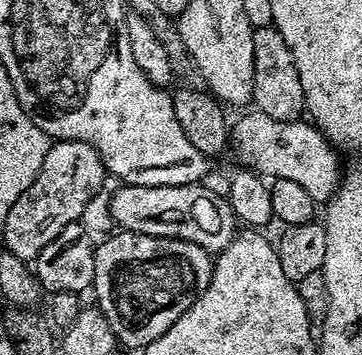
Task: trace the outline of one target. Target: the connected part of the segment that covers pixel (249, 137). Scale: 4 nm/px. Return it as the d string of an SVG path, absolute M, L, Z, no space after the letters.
M257 109L251 112L232 127L232 151L234 147L242 162L239 164L270 181L296 181L296 185L304 188L315 204L325 204L340 182L340 155L334 144L313 122L273 119Z

